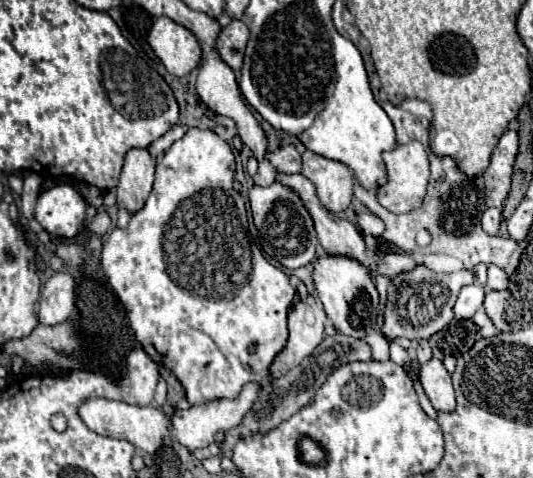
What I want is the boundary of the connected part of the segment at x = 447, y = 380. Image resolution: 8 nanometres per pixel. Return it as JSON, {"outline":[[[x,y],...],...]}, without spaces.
{"outline":[[[430,358],[426,364],[422,364],[420,382],[422,382],[424,392],[436,410],[452,412],[456,408],[452,378],[450,378],[448,370],[444,368],[442,360]]]}

